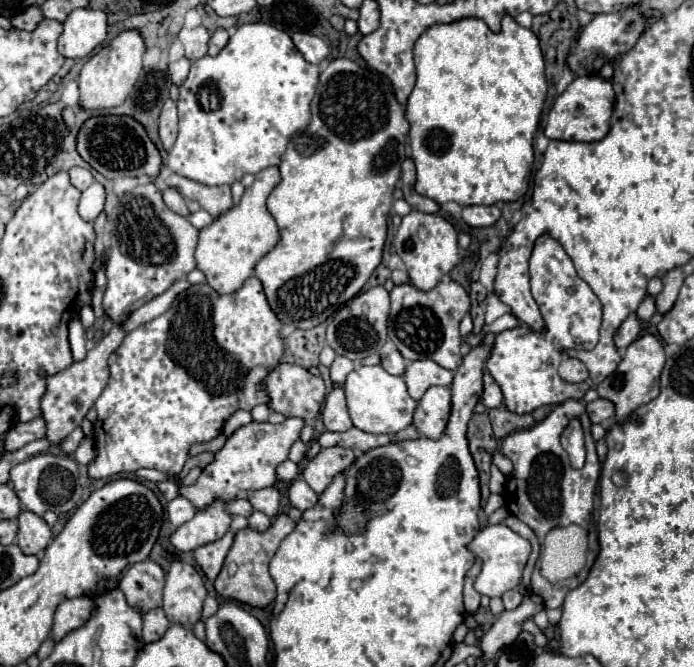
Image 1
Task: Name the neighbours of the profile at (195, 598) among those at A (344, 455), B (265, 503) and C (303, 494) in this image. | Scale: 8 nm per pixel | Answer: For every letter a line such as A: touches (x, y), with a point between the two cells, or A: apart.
A: apart
B: apart
C: apart

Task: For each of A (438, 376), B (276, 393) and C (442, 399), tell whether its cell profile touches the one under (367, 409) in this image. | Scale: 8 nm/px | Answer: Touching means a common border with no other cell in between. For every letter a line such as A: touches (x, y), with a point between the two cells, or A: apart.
A: touches (407, 390)
B: apart
C: touches (414, 412)

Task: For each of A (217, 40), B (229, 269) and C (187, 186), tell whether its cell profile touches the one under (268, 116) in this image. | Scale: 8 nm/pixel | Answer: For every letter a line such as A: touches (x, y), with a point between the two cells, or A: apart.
A: touches (222, 48)
B: touches (265, 168)
C: touches (201, 182)

